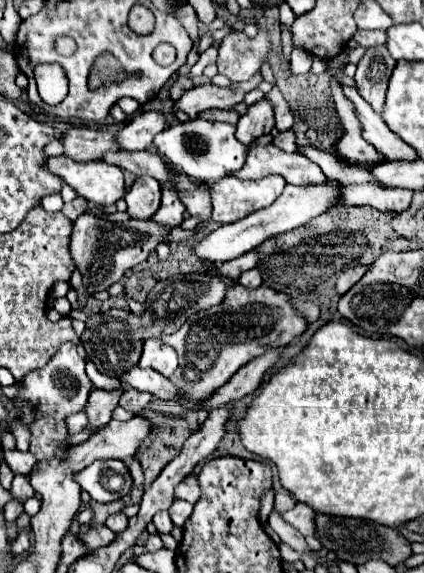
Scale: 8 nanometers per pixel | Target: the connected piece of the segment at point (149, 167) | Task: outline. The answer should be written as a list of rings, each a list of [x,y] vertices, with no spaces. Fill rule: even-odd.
[[[108,151],[104,153],[102,161],[118,165],[120,169],[128,169],[130,173],[142,177],[142,175],[150,175],[154,179],[158,179],[160,183],[166,181],[166,165],[162,165],[162,161],[158,161],[158,157],[154,157],[152,153],[146,151]]]

